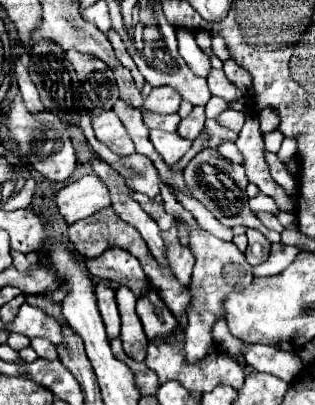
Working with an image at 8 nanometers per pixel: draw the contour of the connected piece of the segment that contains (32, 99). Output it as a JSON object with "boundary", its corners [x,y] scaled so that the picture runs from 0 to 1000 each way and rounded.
{"boundary":[[[63,148],[51,153],[51,198],[57,198],[57,217],[63,217],[63,232],[70,232],[70,242],[76,242],[83,267],[89,267],[102,281],[146,272],[140,257],[133,257],[133,247],[127,247],[127,237],[121,237],[114,212],[102,207],[102,198],[95,198],[95,188],[89,188],[89,173],[63,158]]]}

